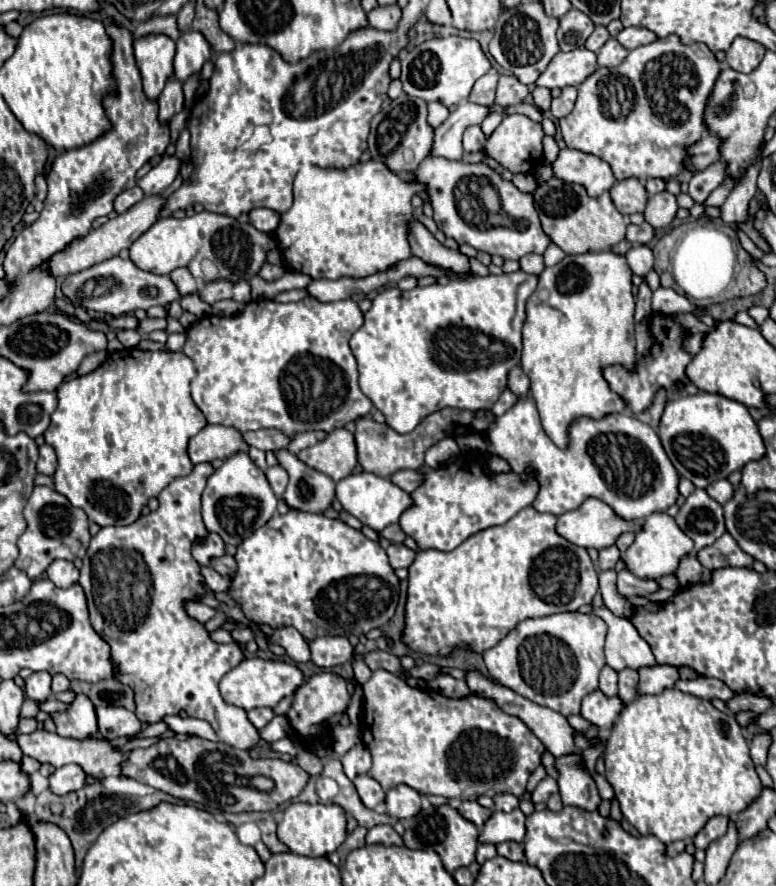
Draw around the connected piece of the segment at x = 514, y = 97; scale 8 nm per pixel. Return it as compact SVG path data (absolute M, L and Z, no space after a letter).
M513 74L509 76L501 76L499 78L499 86L497 86L497 100L495 104L499 106L509 106L509 104L519 104L527 98L529 88L525 84L521 84Z

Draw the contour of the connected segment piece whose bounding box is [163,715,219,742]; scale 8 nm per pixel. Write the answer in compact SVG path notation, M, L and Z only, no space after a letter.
M179 715L167 716L167 720L163 720L169 730L173 730L175 734L185 734L185 736L199 736L199 738L207 738L211 742L217 742L217 734L211 728L211 724L205 720L197 718L181 718Z

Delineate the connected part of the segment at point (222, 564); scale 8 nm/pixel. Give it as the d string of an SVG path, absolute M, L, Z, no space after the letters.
M225 554L221 556L219 560L211 560L211 566L221 574L221 576L227 576L227 578L235 578L235 572L237 572L237 562L233 556Z

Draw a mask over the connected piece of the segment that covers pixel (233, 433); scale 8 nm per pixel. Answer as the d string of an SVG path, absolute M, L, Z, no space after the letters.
M207 424L197 436L191 438L187 452L193 464L199 464L211 462L215 458L225 460L237 452L249 452L249 444L237 428Z

